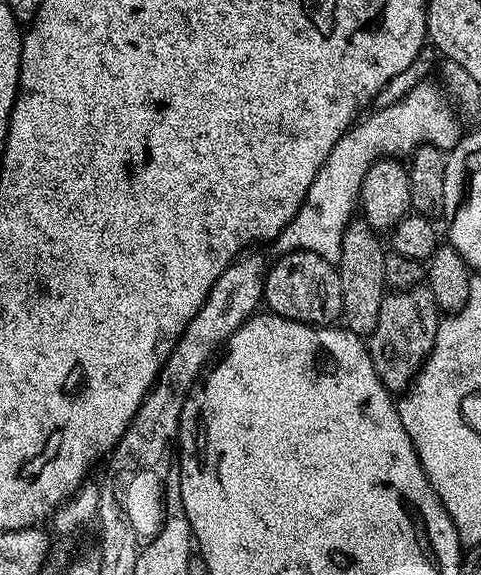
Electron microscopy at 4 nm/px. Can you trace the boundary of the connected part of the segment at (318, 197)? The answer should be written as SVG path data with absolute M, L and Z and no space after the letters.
M428 83L413 87L401 100L374 112L369 117L364 116L347 130L344 137L337 139L333 151L329 151L329 159L321 163L297 215L274 238L276 254L300 249L313 251L313 255L321 255L321 259L338 263L341 239L345 235L345 227L353 220L359 204L359 188L371 164L380 159L406 158L422 145L436 145L439 149L450 151L461 136L461 129L455 126L454 119L447 114L439 98L438 87Z

